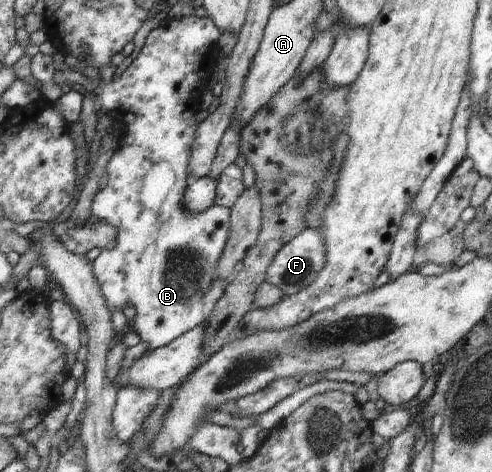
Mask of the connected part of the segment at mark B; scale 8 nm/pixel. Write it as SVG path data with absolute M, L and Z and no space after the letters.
M189 16L171 21L167 26L152 30L139 56L118 77L104 83L103 79L83 79L86 91L95 93L97 112L108 113L123 128L119 147L107 165L107 184L99 189L91 203L91 215L97 217L102 226L115 227L114 249L103 249L91 263L93 277L101 289L101 297L109 313L133 305L136 317L132 326L142 341L145 351L157 349L171 343L209 317L213 305L225 291L226 283L219 279L215 267L223 247L227 243L230 229L230 209L214 207L203 213L191 213L183 207L183 193L189 186L189 157L193 145L193 133L198 126L195 115L198 102L215 74L219 27L207 17Z

